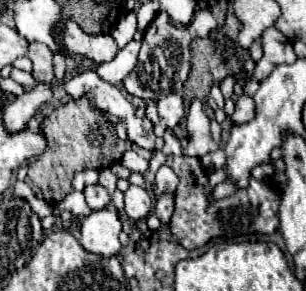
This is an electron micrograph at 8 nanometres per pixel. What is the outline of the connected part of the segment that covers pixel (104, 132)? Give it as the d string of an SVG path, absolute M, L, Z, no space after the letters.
M82 96L82 98L78 98L78 100L70 100L68 104L56 108L50 116L46 116L44 122L42 122L42 134L44 134L44 138L46 138L46 142L48 142L48 150L29 164L26 181L31 188L33 188L33 186L40 187L43 199L49 204L52 204L52 206L58 204L68 193L73 191L72 179L76 172L82 172L82 170L86 170L86 168L92 168L92 170L108 168L108 166L120 162L122 154L130 148L130 142L124 142L124 140L122 140L122 152L120 152L114 126L112 126L110 120L90 102L88 96Z

